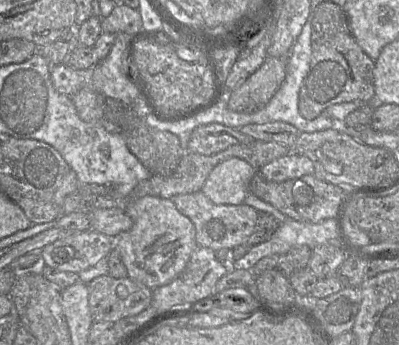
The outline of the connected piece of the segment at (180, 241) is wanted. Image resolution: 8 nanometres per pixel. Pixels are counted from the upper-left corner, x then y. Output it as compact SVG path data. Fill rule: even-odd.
M145 196L123 207L133 225L113 239L128 277L152 290L170 283L183 272L198 246L194 224L178 211L172 199Z

